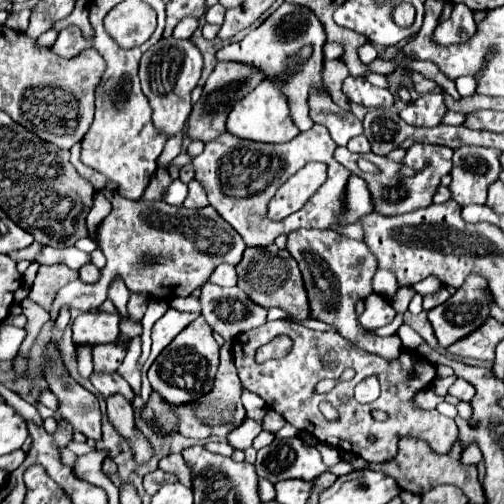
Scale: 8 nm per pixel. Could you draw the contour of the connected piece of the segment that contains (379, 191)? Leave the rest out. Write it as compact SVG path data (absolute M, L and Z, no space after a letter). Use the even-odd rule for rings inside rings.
M427 143L411 145L407 149L403 165L407 165L409 169L413 169L417 173L411 175L411 177L399 177L399 167L395 167L383 155L375 155L371 151L359 155L359 153L351 153L347 147L337 147L337 151L335 151L335 159L345 169L349 169L351 173L355 173L355 175L359 175L361 179L367 181L369 193L371 193L371 201L373 201L373 209L375 209L375 213L381 213L381 215L403 215L403 213L409 213L409 211L415 211L415 209L425 209L425 207L433 205L433 197L437 193L437 187L441 185L441 177L451 173L451 155L453 155L451 149L439 147L439 145L427 145ZM359 157L369 159L371 163L375 163L377 165L377 173L363 173L357 167L357 159Z

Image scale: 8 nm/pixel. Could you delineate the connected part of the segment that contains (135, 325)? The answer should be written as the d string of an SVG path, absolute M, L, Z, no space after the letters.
M127 315L125 319L121 319L119 329L121 329L123 337L135 337L135 335L139 335L139 333L143 331L143 325L141 325L141 321L133 321L133 319Z

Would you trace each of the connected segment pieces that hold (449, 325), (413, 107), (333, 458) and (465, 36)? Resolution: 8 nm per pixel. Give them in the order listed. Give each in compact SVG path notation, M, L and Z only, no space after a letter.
M469 277L449 301L427 313L441 347L465 337L489 317L489 301L483 295L485 287L487 283L481 277Z
M427 93L421 95L417 101L411 101L405 105L405 109L399 111L399 117L413 125L413 127L437 127L441 123L441 117L445 113L445 103L441 93Z
M319 442L316 448L327 466L333 466L341 461L339 450L336 447Z
M453 5L451 17L443 23L437 25L433 33L433 41L439 45L459 45L467 43L477 31L474 12L465 5Z

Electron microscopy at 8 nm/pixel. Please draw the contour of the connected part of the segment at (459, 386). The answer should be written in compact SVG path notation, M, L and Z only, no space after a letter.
M457 379L457 381L449 387L449 395L459 397L459 399L463 399L463 401L469 401L473 393L475 393L473 387L471 387L467 381L463 381L463 379Z

